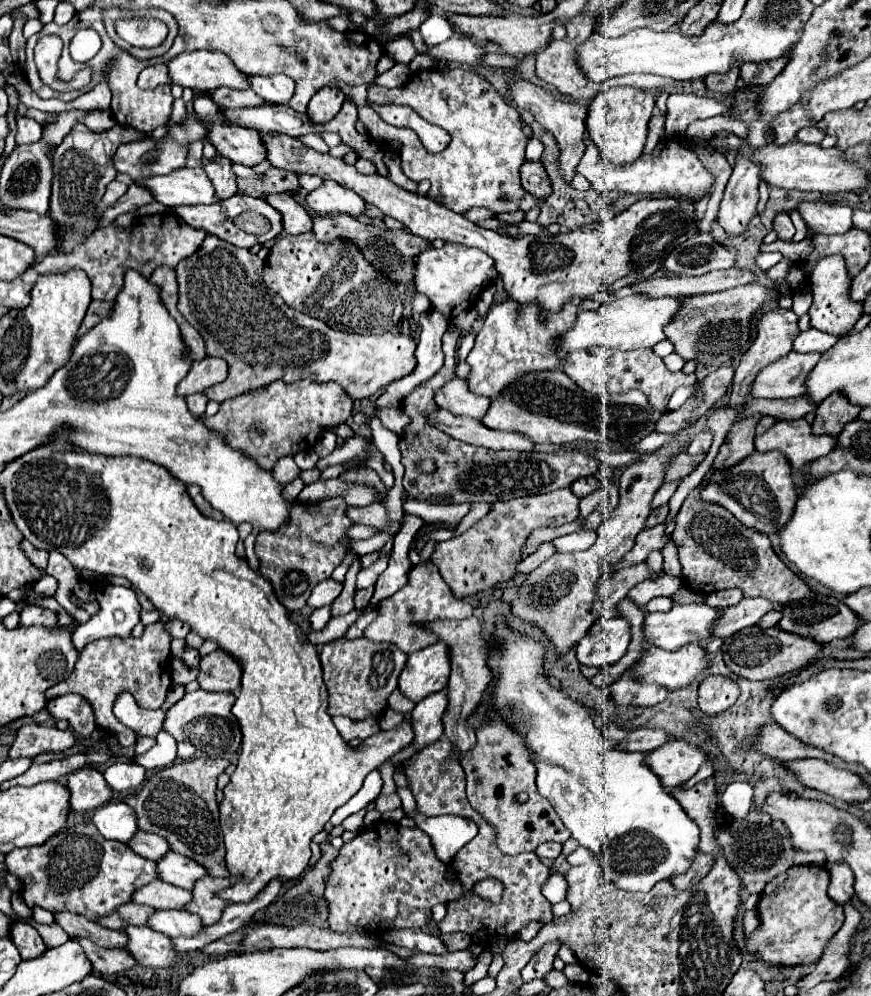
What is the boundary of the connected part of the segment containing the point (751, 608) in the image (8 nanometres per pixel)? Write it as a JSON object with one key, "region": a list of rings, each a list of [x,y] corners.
{"region":[[[743,598],[739,604],[723,608],[723,616],[713,630],[713,636],[727,638],[747,626],[755,626],[771,610],[783,612],[783,604],[771,604],[771,600],[763,598]]]}

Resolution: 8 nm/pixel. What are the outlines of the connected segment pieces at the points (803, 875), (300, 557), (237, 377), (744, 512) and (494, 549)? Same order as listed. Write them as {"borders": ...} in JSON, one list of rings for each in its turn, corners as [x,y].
{"borders":[[[[797,864],[765,884],[757,916],[759,926],[745,936],[747,952],[763,964],[811,966],[819,960],[825,942],[843,924],[843,906],[827,896],[829,872],[815,864]]],[[[339,496],[321,500],[319,504],[295,504],[291,510],[291,522],[277,532],[259,532],[255,552],[261,560],[259,572],[273,584],[277,598],[287,610],[299,610],[307,604],[313,588],[331,576],[331,572],[343,562],[349,552],[347,528],[353,526],[347,520],[347,504]]],[[[207,234],[195,256],[181,260],[177,264],[177,280],[179,280],[179,312],[199,330],[207,344],[207,356],[219,356],[229,364],[229,376],[225,382],[211,386],[205,394],[209,400],[223,402],[227,398],[239,396],[243,392],[267,386],[275,380],[295,382],[295,380],[313,380],[313,382],[339,382],[353,400],[369,398],[389,382],[407,376],[415,368],[415,340],[413,336],[405,336],[399,332],[387,332],[381,336],[361,336],[361,334],[345,334],[329,328],[325,322],[315,320],[307,314],[295,312],[289,308],[281,296],[273,294],[265,288],[261,270],[263,262],[257,256],[251,256],[249,250],[237,248],[233,244],[223,242],[217,236]]],[[[753,452],[751,456],[747,456],[747,460],[735,464],[735,468],[727,468],[727,472],[711,470],[705,476],[699,498],[719,504],[735,516],[741,516],[743,526],[757,528],[759,532],[769,534],[779,532],[779,528],[783,528],[783,524],[791,518],[797,490],[791,480],[791,466],[781,452]]],[[[559,488],[549,494],[525,496],[511,502],[497,502],[489,514],[473,524],[465,534],[438,542],[431,554],[431,562],[441,570],[441,576],[451,586],[457,598],[471,596],[481,590],[491,590],[499,582],[507,582],[515,576],[517,566],[525,560],[523,546],[533,530],[555,528],[577,520],[579,498],[569,488]]]]}

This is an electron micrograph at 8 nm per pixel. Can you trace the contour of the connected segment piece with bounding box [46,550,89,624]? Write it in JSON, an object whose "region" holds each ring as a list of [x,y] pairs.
{"region":[[[50,550],[46,567],[48,575],[53,576],[58,582],[58,588],[54,594],[56,601],[66,609],[67,614],[77,622],[87,622],[89,614],[83,608],[77,608],[70,601],[70,595],[79,582],[79,575],[72,564],[57,550]]]}

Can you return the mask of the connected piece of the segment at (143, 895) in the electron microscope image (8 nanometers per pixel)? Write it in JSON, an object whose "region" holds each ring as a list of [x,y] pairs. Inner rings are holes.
{"region":[[[153,880],[133,894],[133,902],[147,904],[157,910],[181,910],[191,902],[191,892],[175,888],[163,880]]]}

